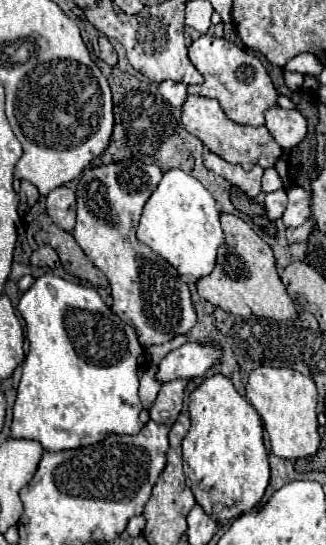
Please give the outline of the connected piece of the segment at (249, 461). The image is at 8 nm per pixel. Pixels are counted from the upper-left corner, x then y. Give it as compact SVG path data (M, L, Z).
M223 375L205 379L189 399L191 427L183 439L183 471L195 501L219 525L259 507L269 485L269 461L259 413Z

